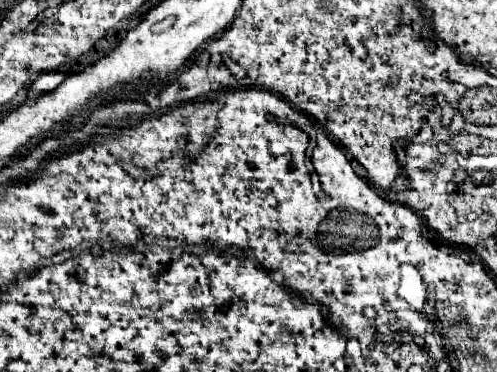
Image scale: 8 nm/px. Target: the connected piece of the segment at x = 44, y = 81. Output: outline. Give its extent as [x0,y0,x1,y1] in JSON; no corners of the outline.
[28,73,64,97]

